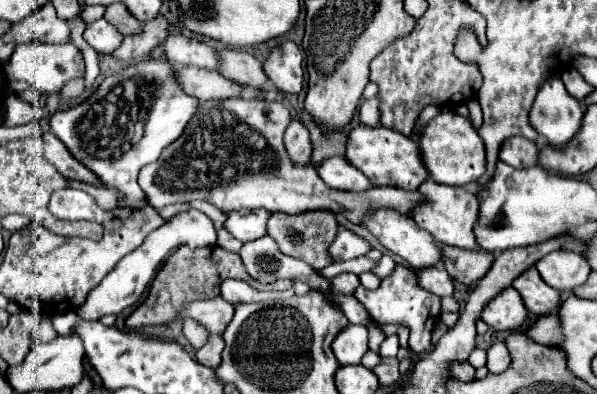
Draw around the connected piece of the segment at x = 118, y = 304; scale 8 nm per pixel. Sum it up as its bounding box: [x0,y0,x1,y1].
[79,210,217,320]

